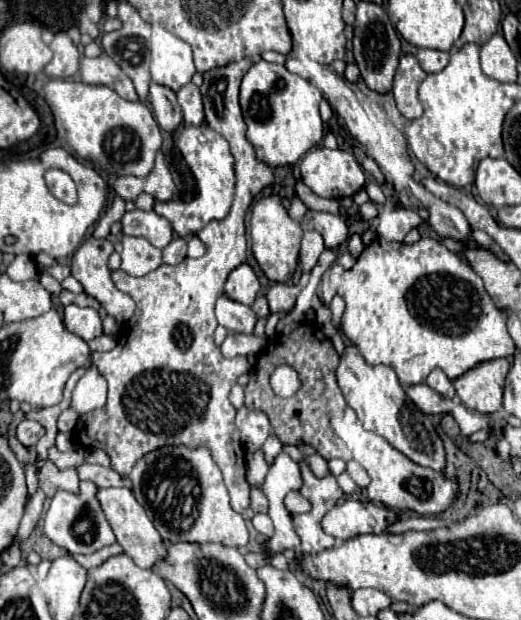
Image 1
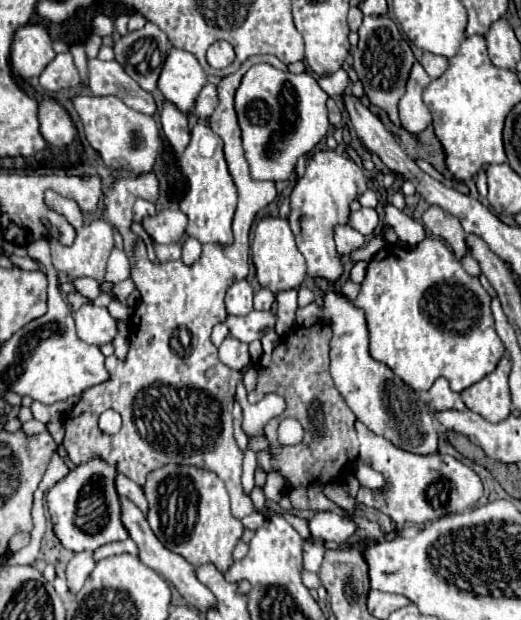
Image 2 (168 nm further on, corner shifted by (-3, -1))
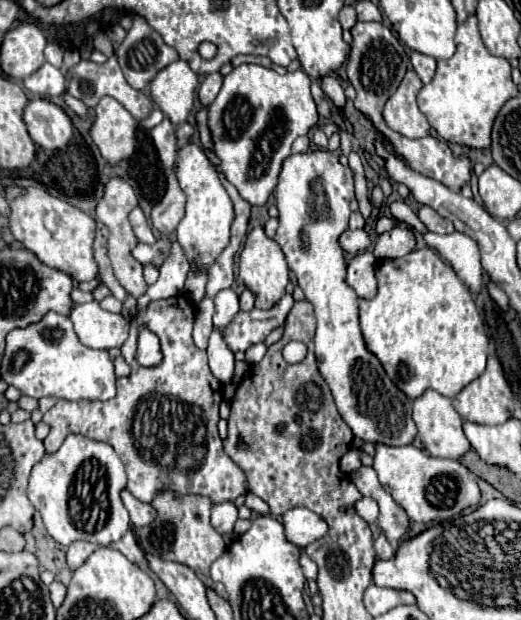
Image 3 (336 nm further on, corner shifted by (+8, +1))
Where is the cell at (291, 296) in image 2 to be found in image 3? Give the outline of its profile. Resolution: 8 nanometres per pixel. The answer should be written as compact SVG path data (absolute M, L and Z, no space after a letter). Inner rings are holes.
M265 342L253 345L245 352L246 361L252 365L257 364L263 359L266 351L267 346Z

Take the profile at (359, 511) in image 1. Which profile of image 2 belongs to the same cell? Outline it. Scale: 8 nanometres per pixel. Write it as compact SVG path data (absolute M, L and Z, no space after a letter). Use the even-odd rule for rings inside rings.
M321 511L315 513L311 523L309 523L309 531L323 539L323 541L337 541L343 543L347 541L351 535L355 535L357 527L351 515L339 515L333 511Z

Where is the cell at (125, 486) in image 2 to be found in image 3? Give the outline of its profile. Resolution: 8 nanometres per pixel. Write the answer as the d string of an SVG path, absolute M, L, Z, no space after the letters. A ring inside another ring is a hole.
M122 491L122 501L130 513L130 521L134 527L144 527L150 525L156 517L156 509L152 509L152 505L138 501L136 497L130 495L130 491Z

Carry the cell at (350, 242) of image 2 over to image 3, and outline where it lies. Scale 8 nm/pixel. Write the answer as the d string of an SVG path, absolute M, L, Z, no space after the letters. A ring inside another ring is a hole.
M348 229L346 233L340 235L340 245L342 245L344 251L356 255L356 253L370 247L370 235L368 235L366 229L356 229L356 231Z

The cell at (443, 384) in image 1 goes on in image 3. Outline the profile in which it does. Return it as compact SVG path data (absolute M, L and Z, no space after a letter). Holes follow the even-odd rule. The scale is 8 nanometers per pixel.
M428 389L424 395L414 399L412 407L412 419L418 427L418 439L422 441L422 451L428 453L428 457L444 457L444 459L462 459L470 449L470 441L464 435L462 429L462 417L452 407L452 401L432 389Z

